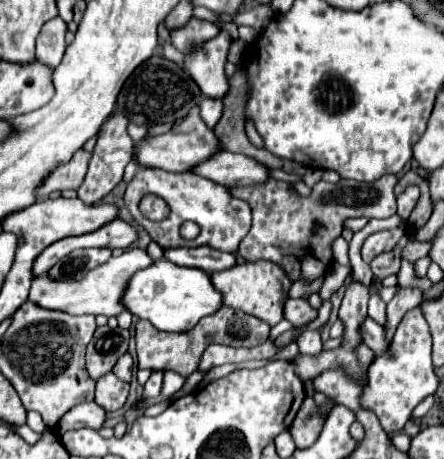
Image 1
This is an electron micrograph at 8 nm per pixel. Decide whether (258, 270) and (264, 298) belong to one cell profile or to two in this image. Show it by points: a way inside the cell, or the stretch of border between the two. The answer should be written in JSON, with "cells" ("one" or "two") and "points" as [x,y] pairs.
{"cells":"one","points":[[258,284],[256,297]]}

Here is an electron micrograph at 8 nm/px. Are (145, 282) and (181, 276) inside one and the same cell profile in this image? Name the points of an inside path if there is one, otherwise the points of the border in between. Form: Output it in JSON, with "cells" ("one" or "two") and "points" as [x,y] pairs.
{"cells":"one","points":[[161,272]]}

